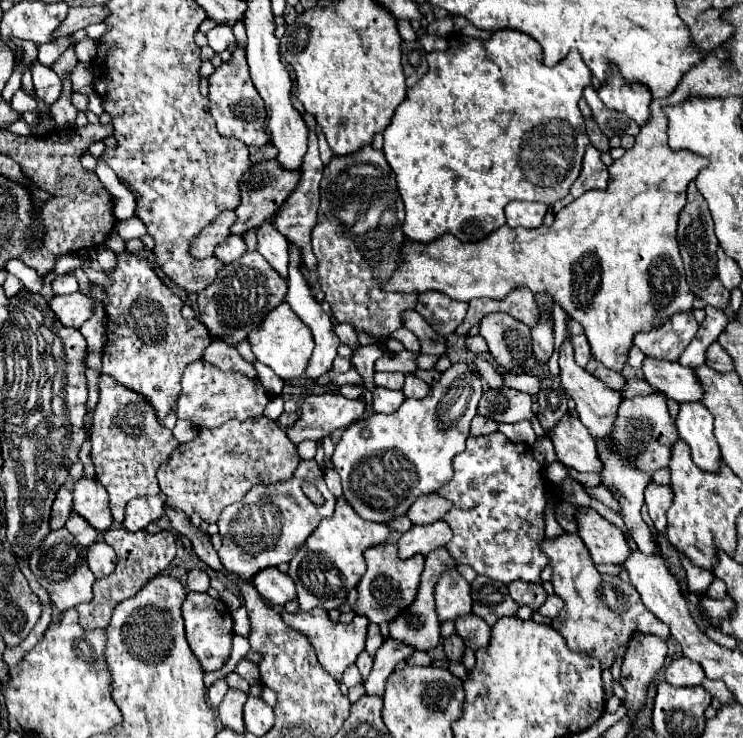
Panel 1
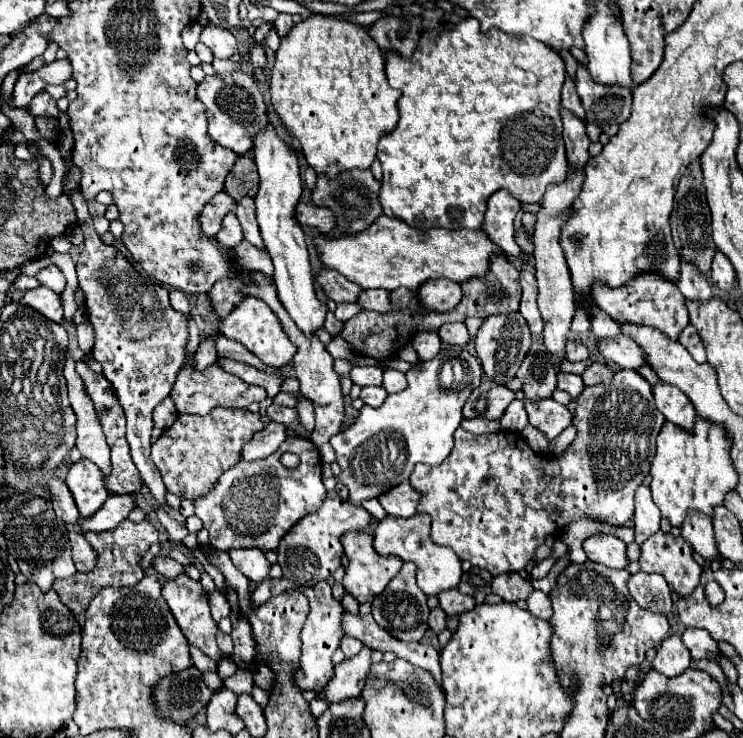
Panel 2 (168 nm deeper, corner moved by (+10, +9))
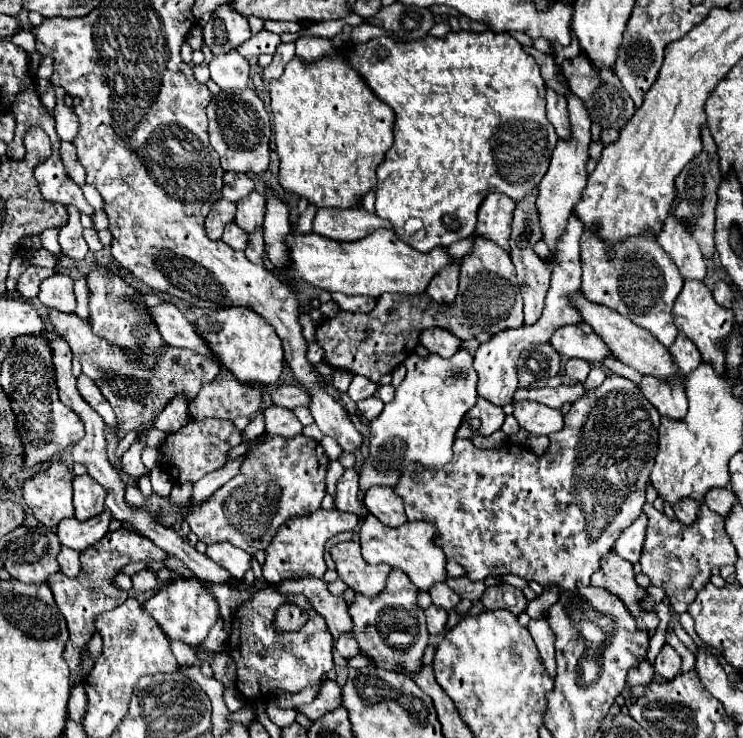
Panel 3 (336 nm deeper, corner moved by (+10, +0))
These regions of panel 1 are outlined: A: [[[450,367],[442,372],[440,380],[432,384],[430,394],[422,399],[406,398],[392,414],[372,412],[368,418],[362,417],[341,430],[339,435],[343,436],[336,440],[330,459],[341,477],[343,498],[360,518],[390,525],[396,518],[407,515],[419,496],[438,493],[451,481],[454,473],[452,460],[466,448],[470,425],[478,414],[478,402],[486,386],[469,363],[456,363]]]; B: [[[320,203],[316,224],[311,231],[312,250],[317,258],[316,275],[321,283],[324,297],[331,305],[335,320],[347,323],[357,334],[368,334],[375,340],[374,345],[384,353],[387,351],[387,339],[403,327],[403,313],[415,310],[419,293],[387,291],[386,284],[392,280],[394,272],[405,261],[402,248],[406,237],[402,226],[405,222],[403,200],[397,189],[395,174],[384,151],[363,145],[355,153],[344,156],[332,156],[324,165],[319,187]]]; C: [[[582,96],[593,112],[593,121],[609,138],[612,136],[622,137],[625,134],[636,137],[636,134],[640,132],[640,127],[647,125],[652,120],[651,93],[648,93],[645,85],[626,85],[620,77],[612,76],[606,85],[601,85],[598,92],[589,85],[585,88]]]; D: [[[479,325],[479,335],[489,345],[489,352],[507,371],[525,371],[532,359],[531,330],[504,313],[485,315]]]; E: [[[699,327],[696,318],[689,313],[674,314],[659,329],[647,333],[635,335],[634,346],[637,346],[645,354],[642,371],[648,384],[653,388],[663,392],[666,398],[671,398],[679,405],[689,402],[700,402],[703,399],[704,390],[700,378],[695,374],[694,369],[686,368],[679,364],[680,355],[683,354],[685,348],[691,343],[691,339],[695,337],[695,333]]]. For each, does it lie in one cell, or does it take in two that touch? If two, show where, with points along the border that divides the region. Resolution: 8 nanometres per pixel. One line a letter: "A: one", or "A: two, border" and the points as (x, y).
A: one
B: one
C: two, border (598, 92), (598, 97), (604, 105), (624, 113), (639, 127)
D: one
E: two, border (645, 357), (662, 360), (678, 361)

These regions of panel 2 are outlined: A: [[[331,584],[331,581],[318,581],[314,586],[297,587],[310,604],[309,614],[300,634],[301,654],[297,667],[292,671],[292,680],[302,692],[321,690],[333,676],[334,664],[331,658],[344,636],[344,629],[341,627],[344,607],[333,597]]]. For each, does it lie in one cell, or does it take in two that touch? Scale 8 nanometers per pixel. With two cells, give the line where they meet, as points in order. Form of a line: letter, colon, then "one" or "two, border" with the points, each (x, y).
A: one

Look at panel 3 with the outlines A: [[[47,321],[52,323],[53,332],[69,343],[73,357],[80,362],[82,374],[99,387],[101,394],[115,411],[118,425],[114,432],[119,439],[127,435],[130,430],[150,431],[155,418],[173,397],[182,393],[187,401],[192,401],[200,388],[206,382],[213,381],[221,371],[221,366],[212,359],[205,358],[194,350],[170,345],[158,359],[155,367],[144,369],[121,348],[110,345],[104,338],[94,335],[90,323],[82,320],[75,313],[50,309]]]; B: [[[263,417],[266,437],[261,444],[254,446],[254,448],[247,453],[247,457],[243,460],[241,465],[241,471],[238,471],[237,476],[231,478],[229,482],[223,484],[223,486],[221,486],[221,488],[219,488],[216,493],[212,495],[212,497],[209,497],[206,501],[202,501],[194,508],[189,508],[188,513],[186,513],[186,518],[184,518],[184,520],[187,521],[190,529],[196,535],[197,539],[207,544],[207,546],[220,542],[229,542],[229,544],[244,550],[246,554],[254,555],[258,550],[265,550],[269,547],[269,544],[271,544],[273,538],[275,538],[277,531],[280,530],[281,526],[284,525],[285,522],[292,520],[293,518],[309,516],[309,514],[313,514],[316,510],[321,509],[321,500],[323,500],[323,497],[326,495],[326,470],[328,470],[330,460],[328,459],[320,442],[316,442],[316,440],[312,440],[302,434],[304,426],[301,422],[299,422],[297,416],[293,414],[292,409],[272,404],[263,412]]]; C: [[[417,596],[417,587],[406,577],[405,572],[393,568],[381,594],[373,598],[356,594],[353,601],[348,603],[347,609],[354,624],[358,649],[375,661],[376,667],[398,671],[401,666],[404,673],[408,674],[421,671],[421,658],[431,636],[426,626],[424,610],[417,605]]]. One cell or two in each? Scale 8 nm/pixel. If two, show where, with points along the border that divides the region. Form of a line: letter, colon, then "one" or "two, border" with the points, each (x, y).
A: one
B: two, border (265, 433), (268, 432), (283, 437), (292, 437), (301, 433)
C: one

